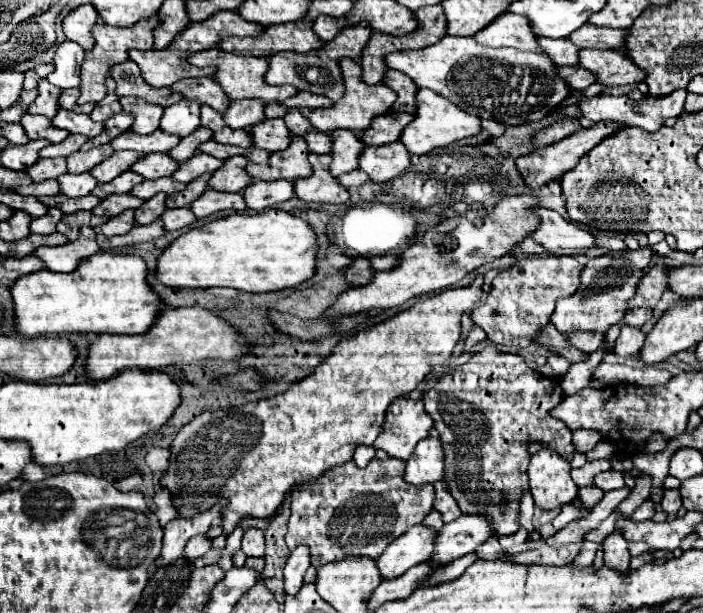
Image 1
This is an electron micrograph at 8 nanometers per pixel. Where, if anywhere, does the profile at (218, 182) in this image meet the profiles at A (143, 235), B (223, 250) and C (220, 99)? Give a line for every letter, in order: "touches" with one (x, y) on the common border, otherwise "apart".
A: apart
B: apart
C: apart

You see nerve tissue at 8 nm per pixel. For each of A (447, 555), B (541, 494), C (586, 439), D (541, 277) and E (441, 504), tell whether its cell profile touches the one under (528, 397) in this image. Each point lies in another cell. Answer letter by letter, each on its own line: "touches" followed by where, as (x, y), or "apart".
A: touches (486, 517)
B: touches (557, 453)
C: touches (571, 442)
D: touches (503, 348)
E: touches (452, 496)

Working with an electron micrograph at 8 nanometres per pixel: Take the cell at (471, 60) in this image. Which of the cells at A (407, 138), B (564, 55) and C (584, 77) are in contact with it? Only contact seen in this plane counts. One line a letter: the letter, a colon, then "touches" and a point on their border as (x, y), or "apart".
A: touches (452, 101)
B: touches (546, 52)
C: touches (564, 80)

